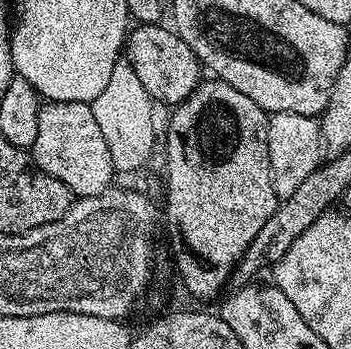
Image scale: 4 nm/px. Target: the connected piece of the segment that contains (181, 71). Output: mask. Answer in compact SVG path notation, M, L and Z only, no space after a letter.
M160 23L133 26L126 36L126 62L138 73L138 81L142 81L142 89L151 99L157 104L175 105L190 97L202 82L202 64L186 41L175 30L165 27Z

